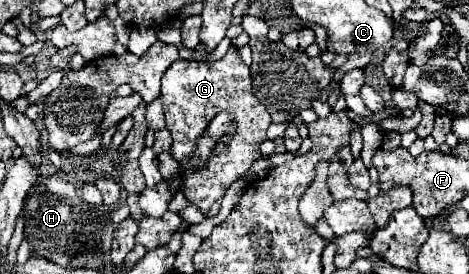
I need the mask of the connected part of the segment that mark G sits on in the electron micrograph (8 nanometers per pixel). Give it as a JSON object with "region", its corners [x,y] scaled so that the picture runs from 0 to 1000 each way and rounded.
{"region":[[[493,172],[484,201],[467,223],[394,223],[382,215],[360,245],[343,318],[348,405],[356,427],[356,471],[369,493],[365,566],[382,595],[403,595],[412,536],[420,507],[433,493],[441,442],[454,434],[471,405],[488,405],[505,427],[505,493],[488,507],[488,522],[471,522],[463,551],[454,551],[454,580],[437,602],[433,624],[399,631],[390,712],[403,741],[420,748],[437,792],[458,792],[471,755],[471,726],[497,661],[514,653],[539,588],[548,588],[552,529],[569,507],[569,464],[578,456],[574,405],[557,383],[557,369],[539,339],[531,245],[514,223],[510,186]]]}

